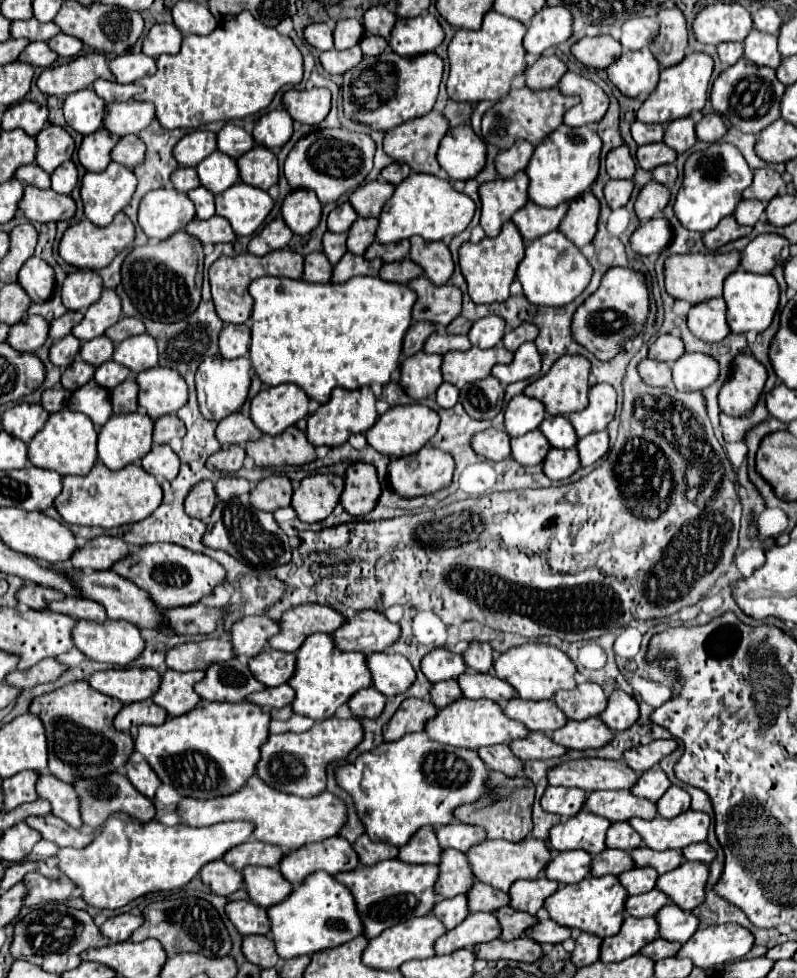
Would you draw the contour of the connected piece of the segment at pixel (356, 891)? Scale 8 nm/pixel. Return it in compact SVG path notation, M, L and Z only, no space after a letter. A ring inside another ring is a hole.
M394 858L378 862L376 866L362 866L358 870L336 874L334 878L352 892L366 938L376 938L376 934L398 922L428 914L436 902L434 882L438 878L438 866L412 866Z

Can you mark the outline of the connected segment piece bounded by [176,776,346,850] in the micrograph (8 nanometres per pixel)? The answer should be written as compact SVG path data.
M256 776L248 778L244 790L228 794L228 798L210 798L210 800L180 798L176 814L182 818L184 824L190 826L210 826L226 820L248 820L256 826L254 830L256 840L266 844L276 844L286 850L294 850L304 844L336 836L342 824L346 822L346 806L334 794L320 792L316 798L288 796L280 790L272 790Z

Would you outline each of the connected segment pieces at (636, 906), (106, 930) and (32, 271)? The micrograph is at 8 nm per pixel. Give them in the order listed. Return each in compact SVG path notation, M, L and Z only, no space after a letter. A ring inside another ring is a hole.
M650 890L638 896L628 896L626 898L626 906L624 906L624 914L626 916L636 916L636 918L644 918L644 916L656 916L656 912L666 906L670 902L670 898L660 892L660 890Z
M118 914L108 918L102 926L100 932L112 940L112 942L124 942L128 940L128 936L144 922L142 916L134 916L134 914Z
M32 256L18 274L18 284L26 290L32 302L44 302L54 290L54 268L42 258Z

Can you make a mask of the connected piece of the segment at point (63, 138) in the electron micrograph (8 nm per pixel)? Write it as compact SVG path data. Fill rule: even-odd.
M54 124L42 128L42 132L36 136L36 144L36 164L42 166L46 172L54 172L62 162L70 160L74 152L72 136L64 128Z

